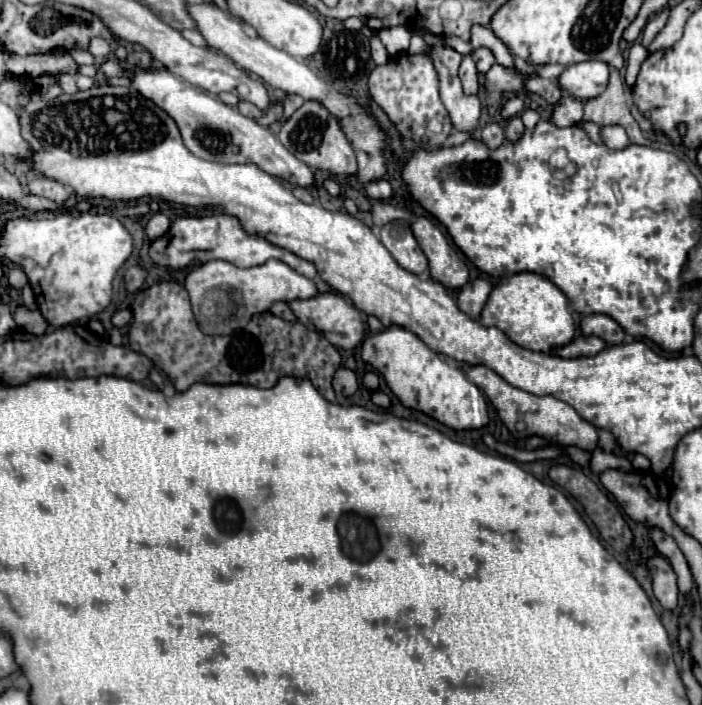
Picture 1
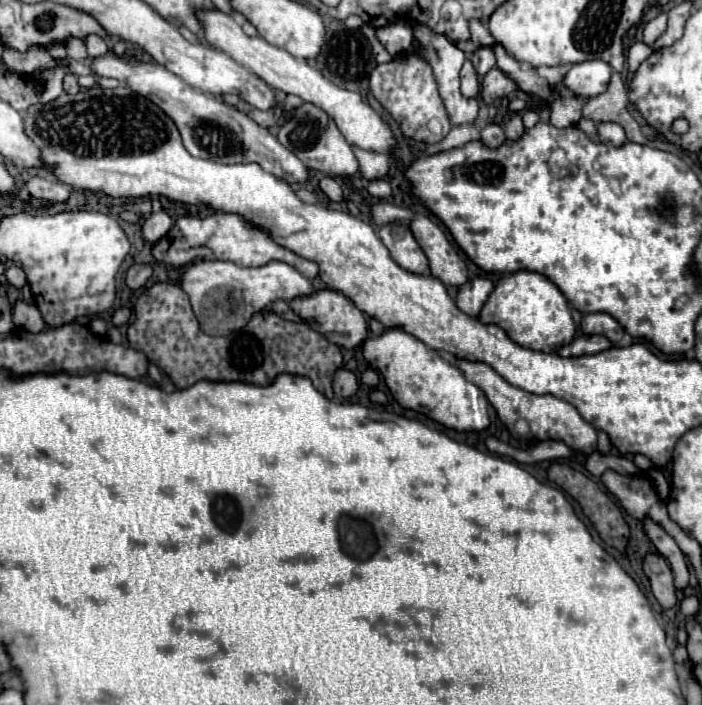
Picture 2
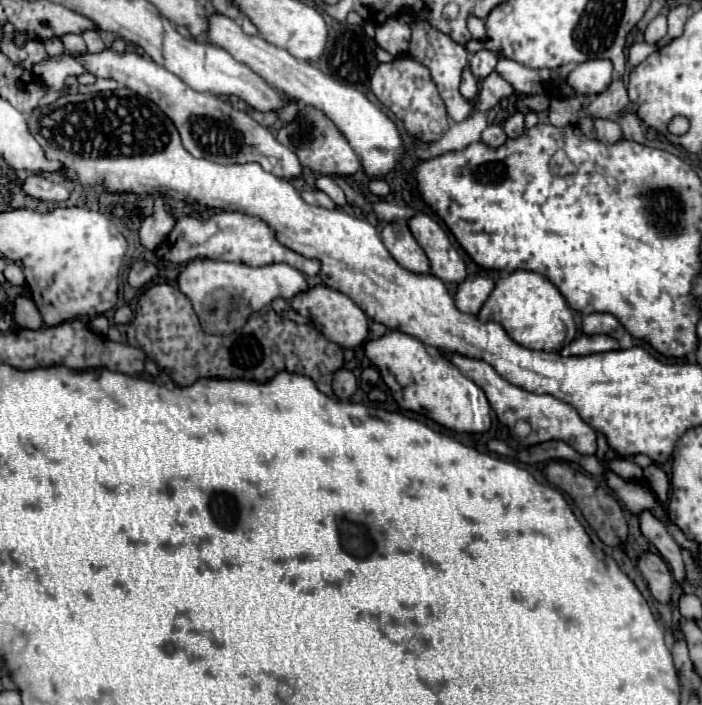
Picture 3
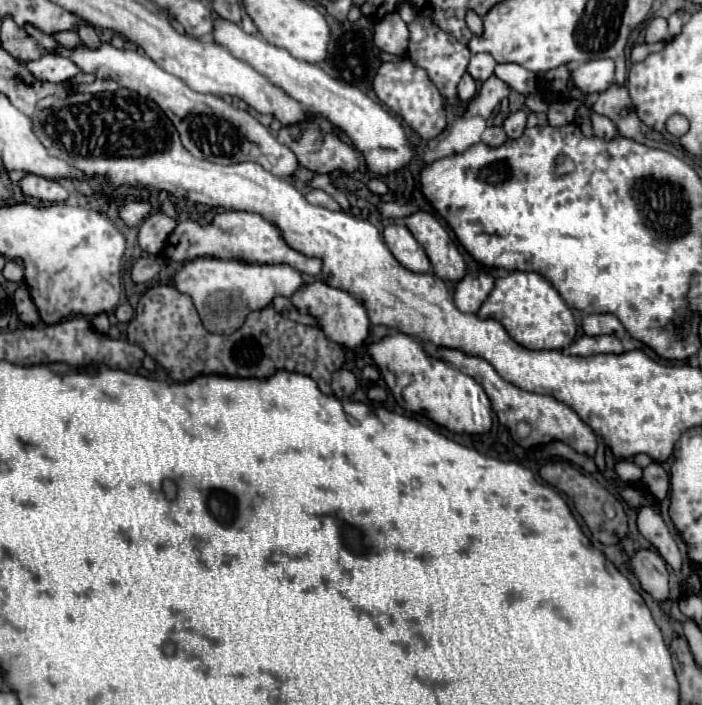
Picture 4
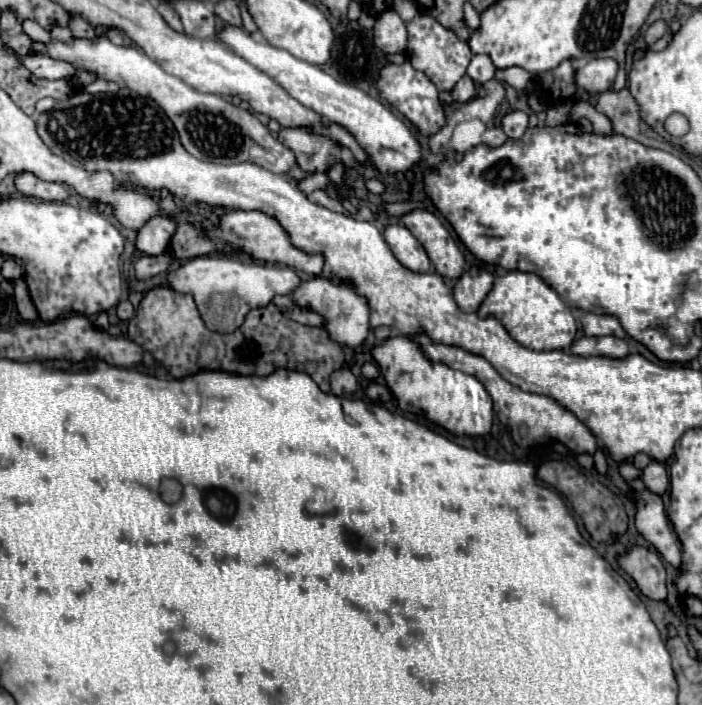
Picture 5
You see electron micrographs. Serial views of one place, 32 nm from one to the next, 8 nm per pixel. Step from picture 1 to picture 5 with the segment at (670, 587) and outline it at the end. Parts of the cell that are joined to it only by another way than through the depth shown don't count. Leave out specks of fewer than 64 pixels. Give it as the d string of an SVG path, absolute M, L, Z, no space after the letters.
M634 546L626 554L616 556L618 566L636 582L638 590L650 600L666 600L666 570L656 552Z

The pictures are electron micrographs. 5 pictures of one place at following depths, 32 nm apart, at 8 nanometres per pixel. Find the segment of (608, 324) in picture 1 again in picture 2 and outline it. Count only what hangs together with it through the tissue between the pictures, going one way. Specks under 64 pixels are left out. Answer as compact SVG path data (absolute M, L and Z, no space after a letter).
M586 314L582 318L580 328L584 334L602 334L610 338L614 344L618 344L624 336L624 328L610 314Z

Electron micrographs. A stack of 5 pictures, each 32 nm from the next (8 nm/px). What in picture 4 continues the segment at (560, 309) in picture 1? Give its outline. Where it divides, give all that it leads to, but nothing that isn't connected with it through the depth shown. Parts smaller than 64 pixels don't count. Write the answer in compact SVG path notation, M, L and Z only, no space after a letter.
M516 270L516 272L510 272L508 276L496 278L494 290L484 300L482 308L478 310L478 316L498 320L518 344L522 344L524 348L532 348L532 350L564 350L574 342L574 336L576 336L576 322L574 322L572 310L566 306L566 302L560 298L560 294L552 288L552 284L548 284L536 272L518 272Z

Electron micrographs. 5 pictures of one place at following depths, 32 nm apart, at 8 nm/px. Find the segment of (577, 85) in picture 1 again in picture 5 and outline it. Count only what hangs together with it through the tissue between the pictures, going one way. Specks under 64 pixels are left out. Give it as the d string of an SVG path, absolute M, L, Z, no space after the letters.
M612 58L590 60L576 70L576 84L590 94L602 94L612 88L618 74L618 62Z

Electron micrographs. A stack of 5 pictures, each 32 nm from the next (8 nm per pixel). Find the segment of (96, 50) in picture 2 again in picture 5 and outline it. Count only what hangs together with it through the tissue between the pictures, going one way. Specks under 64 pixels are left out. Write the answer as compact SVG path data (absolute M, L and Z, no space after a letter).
M70 14L70 22L68 22L68 28L72 30L72 34L76 38L92 38L94 36L94 28L90 26L90 22L86 22L80 14Z

